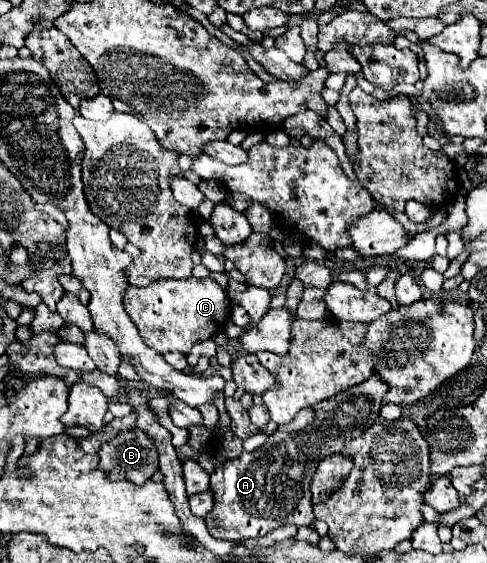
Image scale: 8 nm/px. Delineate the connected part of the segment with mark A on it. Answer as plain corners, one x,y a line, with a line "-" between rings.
372,375
364,383
314,405
314,421
320,421
320,425
314,425
312,431
284,433
278,429
254,453
242,453
218,465
210,475
214,491
214,507
210,511
214,521
208,523
210,535
218,539
248,539
262,537
288,523
312,527
316,517
310,501
310,479
318,463
326,455
340,453
346,443
360,437
378,419
384,393
386,383
378,375

